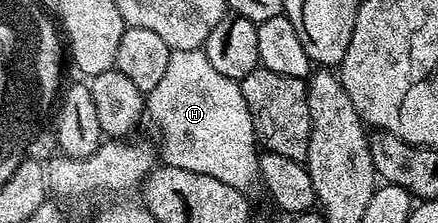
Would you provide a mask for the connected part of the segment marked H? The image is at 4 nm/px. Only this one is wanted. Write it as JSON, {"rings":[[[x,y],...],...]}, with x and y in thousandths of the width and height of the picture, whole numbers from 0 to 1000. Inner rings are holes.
{"rings":[[[459,215],[390,229],[379,318],[356,390],[336,413],[329,471],[336,520],[340,534],[345,525],[365,596],[368,659],[363,650],[361,677],[377,744],[468,776],[555,865],[566,865],[580,830],[587,834],[594,803],[589,762],[594,695],[587,605],[564,457],[557,453],[553,386],[541,359],[498,327]]]}

